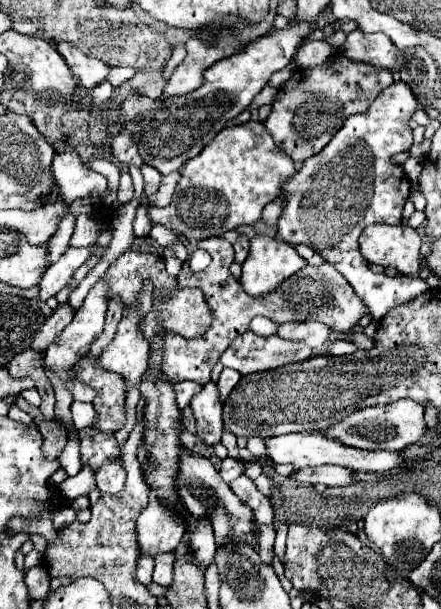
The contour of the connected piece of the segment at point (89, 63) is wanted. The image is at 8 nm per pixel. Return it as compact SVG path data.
M59 41L57 49L61 49L61 55L65 55L65 61L69 63L73 75L77 75L81 87L85 87L87 91L91 91L93 87L107 81L107 77L109 77L107 63L93 59L93 57L87 57L77 47L73 47L71 43L65 43L65 41Z

